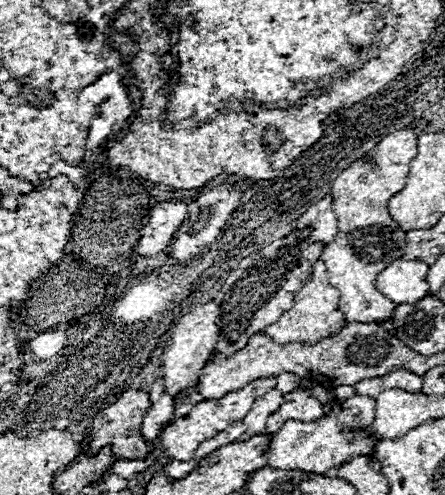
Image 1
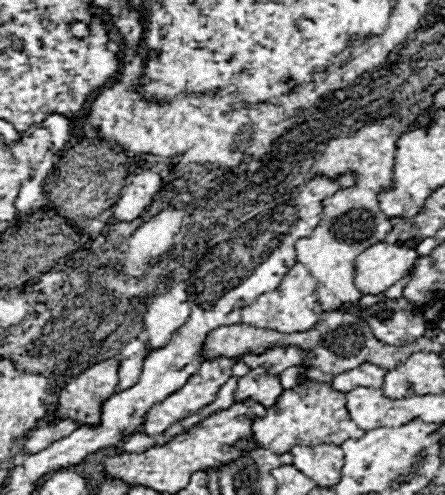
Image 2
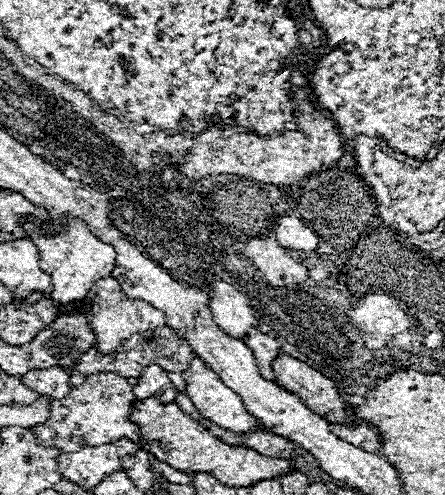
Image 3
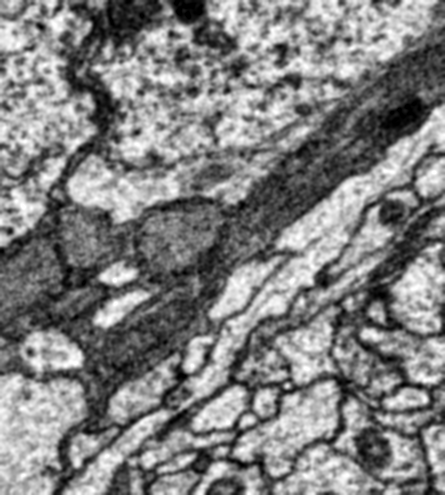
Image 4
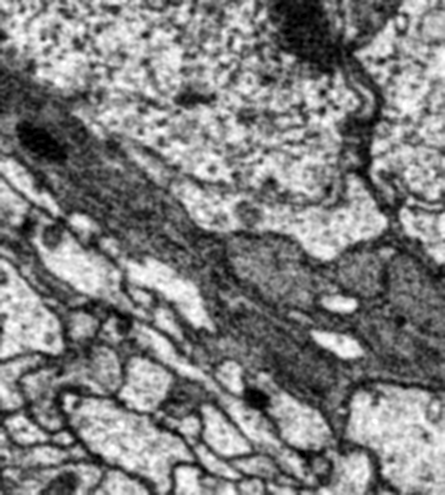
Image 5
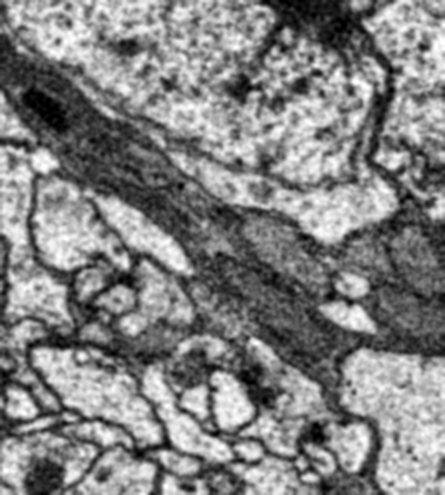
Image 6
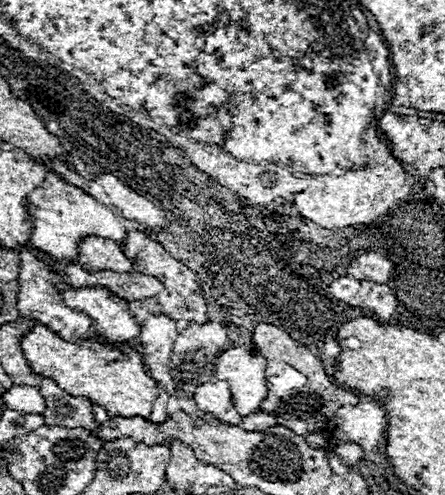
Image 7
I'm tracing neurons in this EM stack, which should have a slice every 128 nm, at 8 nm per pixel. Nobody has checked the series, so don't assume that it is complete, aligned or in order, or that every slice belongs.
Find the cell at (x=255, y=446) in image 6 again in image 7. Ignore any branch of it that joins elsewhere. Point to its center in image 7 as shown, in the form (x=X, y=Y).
(x=259, y=421)

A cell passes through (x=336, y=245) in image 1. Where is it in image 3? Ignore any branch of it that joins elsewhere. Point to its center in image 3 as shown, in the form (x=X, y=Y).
(x=68, y=251)

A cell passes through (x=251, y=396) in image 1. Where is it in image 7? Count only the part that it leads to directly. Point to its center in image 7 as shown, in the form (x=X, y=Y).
(x=244, y=367)

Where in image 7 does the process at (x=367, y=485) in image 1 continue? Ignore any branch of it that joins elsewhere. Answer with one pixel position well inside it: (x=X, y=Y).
(x=124, y=467)

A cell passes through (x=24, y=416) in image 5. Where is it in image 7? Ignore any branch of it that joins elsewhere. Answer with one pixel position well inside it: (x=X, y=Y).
(x=27, y=400)

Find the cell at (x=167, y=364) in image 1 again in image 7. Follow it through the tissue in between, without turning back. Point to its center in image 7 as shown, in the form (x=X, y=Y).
(x=135, y=208)

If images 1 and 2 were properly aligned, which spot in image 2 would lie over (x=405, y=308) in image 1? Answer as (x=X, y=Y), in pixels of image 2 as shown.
(x=377, y=297)

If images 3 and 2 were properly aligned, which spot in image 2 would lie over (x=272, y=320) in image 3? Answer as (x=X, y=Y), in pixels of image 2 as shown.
(x=135, y=316)

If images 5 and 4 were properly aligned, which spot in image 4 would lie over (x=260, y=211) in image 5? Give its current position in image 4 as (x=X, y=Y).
(x=181, y=184)

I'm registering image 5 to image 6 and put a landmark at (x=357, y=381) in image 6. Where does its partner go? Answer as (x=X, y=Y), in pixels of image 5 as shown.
(x=355, y=408)

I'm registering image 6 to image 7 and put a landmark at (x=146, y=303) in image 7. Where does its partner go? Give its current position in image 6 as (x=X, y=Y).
(x=138, y=313)

